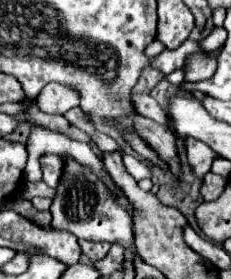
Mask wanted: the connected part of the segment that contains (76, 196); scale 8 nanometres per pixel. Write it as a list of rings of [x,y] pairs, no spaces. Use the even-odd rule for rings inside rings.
[[[63,156],[63,176],[59,180],[59,188],[55,188],[55,198],[51,204],[51,226],[53,228],[63,228],[75,234],[77,238],[83,240],[93,240],[93,242],[119,242],[125,248],[135,248],[133,240],[133,224],[131,216],[115,204],[115,196],[107,192],[107,186],[91,172],[91,168],[83,168],[83,164],[75,164],[71,156]]]

